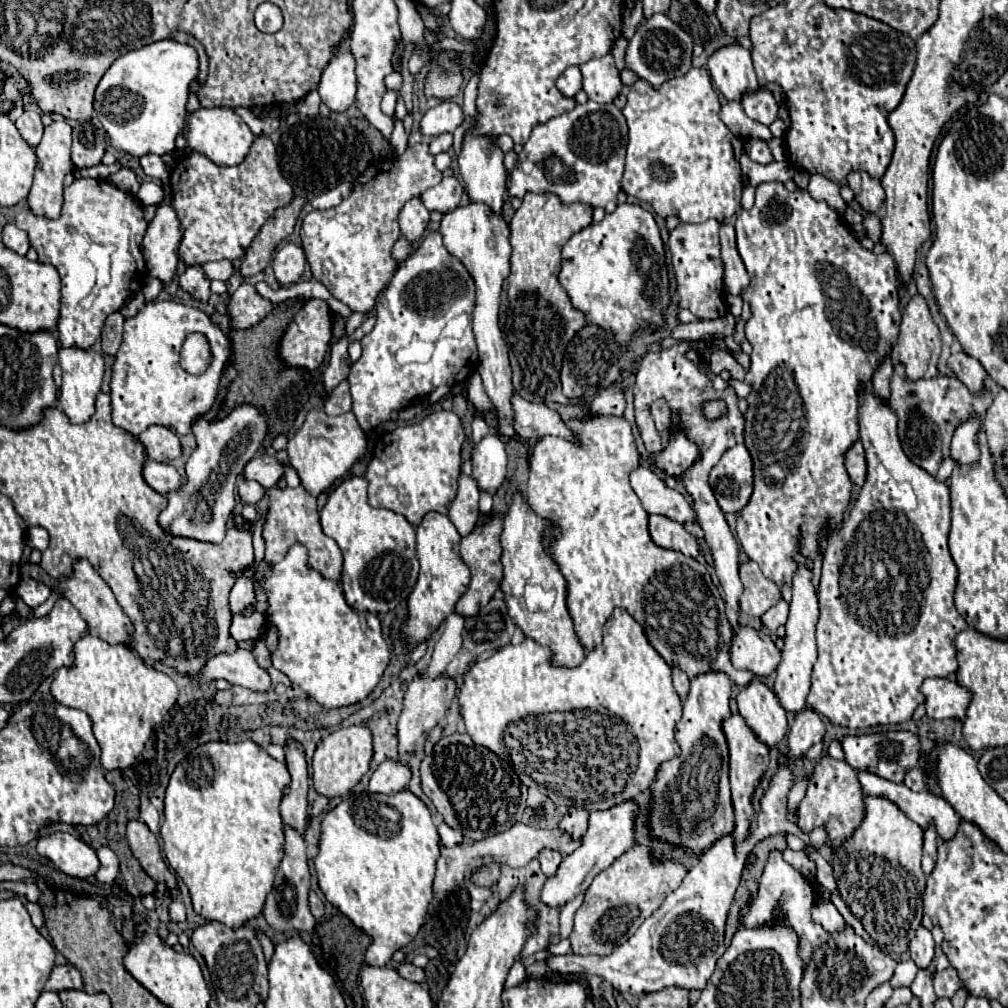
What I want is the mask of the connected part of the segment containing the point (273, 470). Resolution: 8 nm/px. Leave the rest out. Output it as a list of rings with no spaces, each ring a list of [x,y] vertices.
[[[261,455],[251,459],[245,469],[243,469],[245,479],[253,479],[257,483],[261,483],[265,489],[271,489],[279,483],[281,477],[285,477],[287,487],[299,487],[301,479],[297,475],[297,471],[289,465],[289,463],[279,463],[277,457],[271,455]]]

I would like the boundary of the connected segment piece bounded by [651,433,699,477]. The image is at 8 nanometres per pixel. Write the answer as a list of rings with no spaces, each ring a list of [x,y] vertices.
[[[675,435],[669,441],[669,447],[663,453],[651,455],[655,465],[661,467],[667,475],[671,477],[679,477],[697,457],[699,457],[699,449],[695,443],[691,443],[685,435]]]

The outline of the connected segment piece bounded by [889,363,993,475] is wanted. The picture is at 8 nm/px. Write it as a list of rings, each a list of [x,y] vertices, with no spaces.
[[[897,363],[895,373],[891,379],[891,407],[899,415],[899,439],[903,445],[905,455],[927,473],[937,475],[937,469],[947,455],[947,447],[951,443],[955,427],[971,415],[983,415],[989,405],[993,403],[993,395],[987,387],[979,393],[971,393],[957,377],[943,377],[937,375],[935,379],[919,379],[919,381],[905,381],[903,367]]]

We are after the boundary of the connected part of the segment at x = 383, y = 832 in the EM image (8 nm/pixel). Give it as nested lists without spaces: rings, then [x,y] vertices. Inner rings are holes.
[[[399,791],[395,795],[347,795],[347,799],[343,799],[325,815],[319,833],[319,853],[313,859],[317,881],[325,899],[343,915],[347,915],[359,929],[373,937],[373,943],[365,955],[365,961],[369,965],[387,965],[391,961],[391,955],[419,933],[421,925],[425,923],[427,907],[433,899],[431,887],[437,857],[439,835],[431,821],[431,813],[425,803],[411,791]]]

